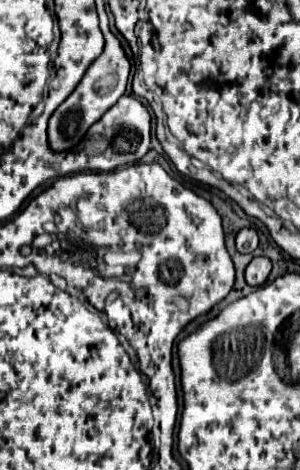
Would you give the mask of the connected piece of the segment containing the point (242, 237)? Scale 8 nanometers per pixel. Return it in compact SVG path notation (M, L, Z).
M251 227L241 229L241 231L237 233L235 243L237 243L237 251L239 251L239 253L253 253L255 247L257 247L257 243L259 243L259 241L257 241L257 231L251 229Z

